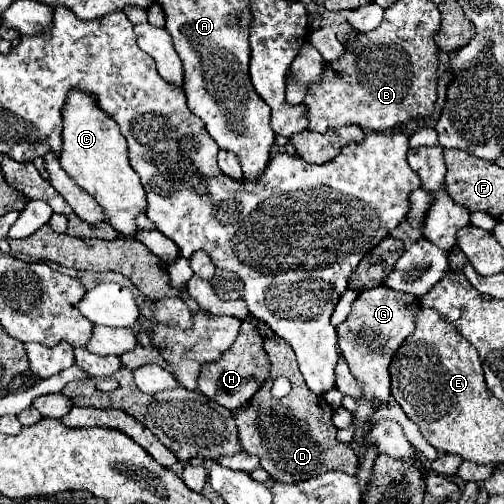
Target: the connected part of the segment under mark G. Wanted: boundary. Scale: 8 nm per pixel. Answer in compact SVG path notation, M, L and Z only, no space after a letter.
M377 286L371 290L363 290L357 300L353 302L353 308L343 324L337 328L339 336L339 350L345 362L349 364L351 374L359 384L363 384L363 396L367 400L357 400L357 410L355 410L355 430L363 428L365 424L371 426L371 416L375 414L375 408L371 408L371 400L391 400L391 374L389 366L399 350L399 344L407 336L411 336L415 328L415 312L419 310L419 302L415 296L407 296L407 292L391 290L387 286Z

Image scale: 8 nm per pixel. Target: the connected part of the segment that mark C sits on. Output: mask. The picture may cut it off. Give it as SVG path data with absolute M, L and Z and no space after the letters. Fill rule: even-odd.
M71 92L63 106L63 152L59 162L79 188L95 196L107 222L125 238L135 238L135 232L139 230L135 216L143 214L147 208L145 190L139 176L129 166L127 142L119 134L115 120L105 116L91 96L83 96L81 92Z

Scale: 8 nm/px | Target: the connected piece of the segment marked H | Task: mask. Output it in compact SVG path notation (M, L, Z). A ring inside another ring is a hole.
M243 320L239 336L235 338L235 344L223 354L219 362L207 364L201 374L199 374L199 390L209 398L215 400L217 404L229 408L229 410L239 410L251 396L265 384L269 372L271 372L271 362L267 360L267 352L263 352L263 336L259 336L257 330L257 320Z

